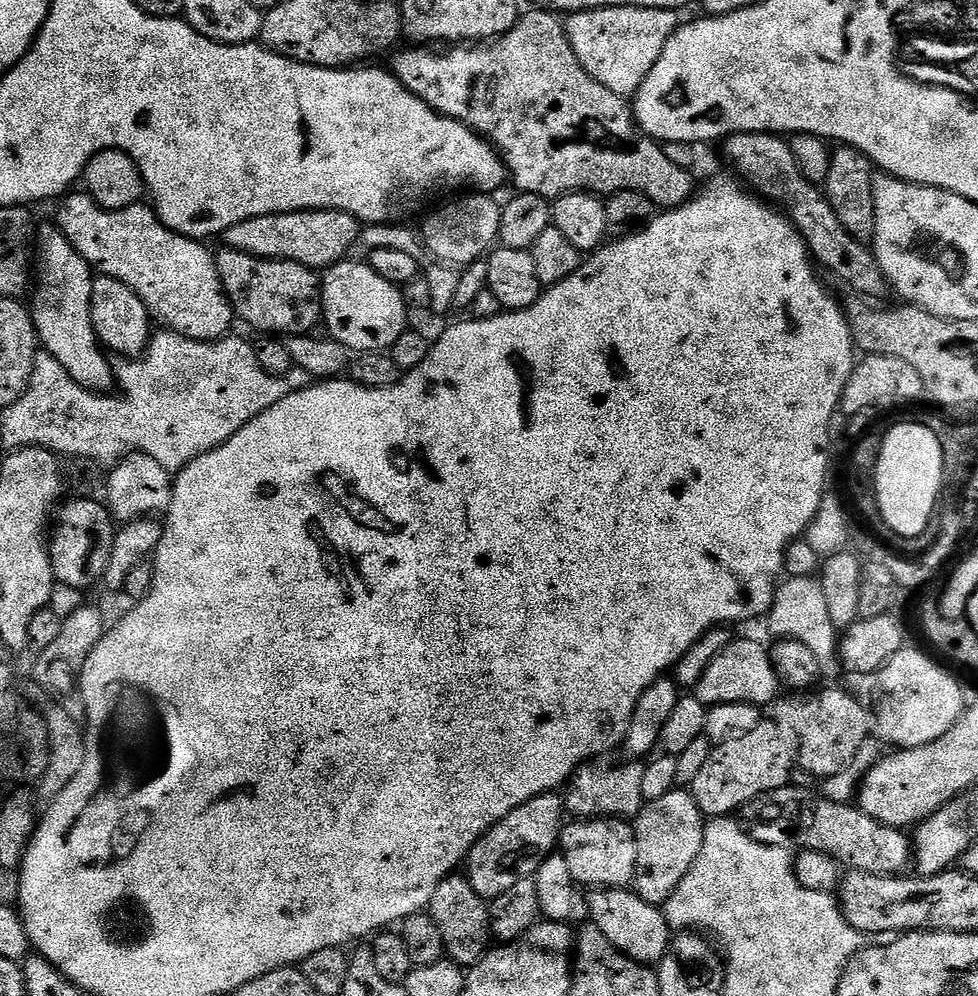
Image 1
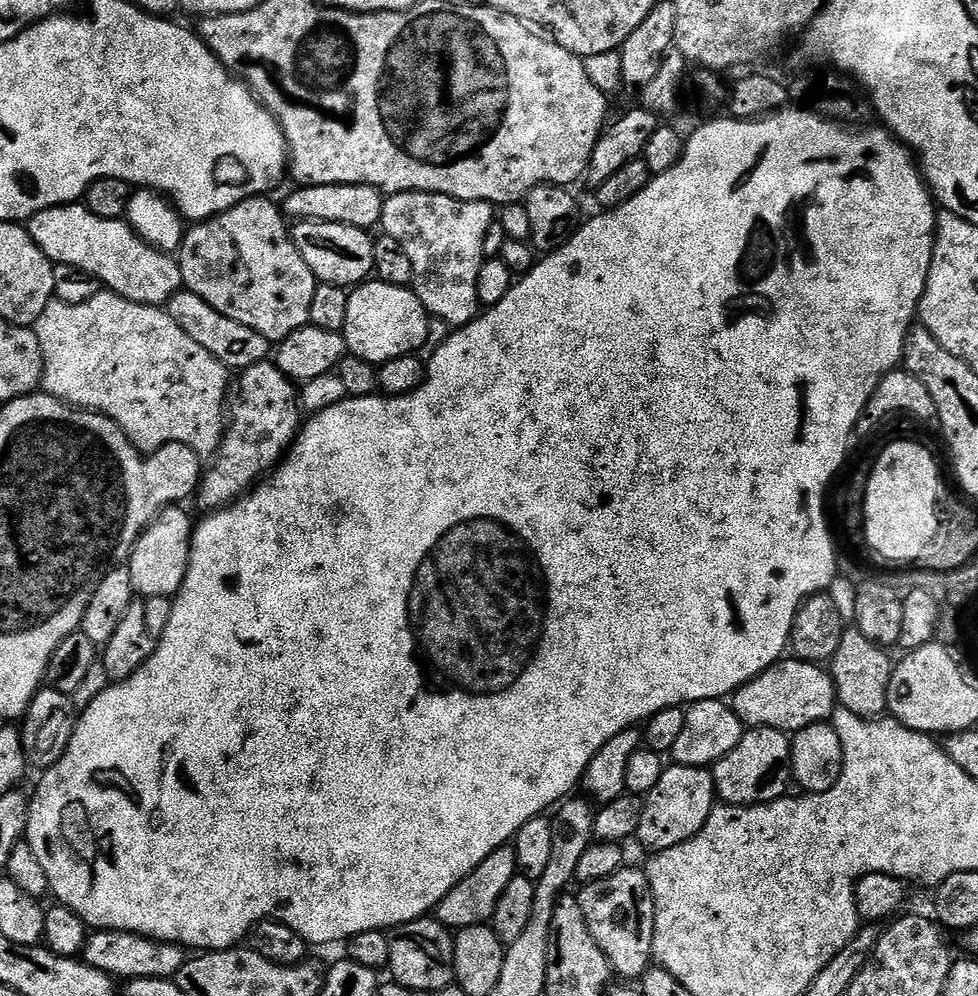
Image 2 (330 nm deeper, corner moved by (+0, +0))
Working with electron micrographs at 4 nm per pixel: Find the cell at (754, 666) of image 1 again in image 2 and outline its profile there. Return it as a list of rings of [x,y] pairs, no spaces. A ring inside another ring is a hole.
[[[781,658],[762,674],[737,688],[730,697],[734,714],[748,728],[773,728],[795,734],[811,724],[823,724],[837,711],[836,687],[821,665]]]

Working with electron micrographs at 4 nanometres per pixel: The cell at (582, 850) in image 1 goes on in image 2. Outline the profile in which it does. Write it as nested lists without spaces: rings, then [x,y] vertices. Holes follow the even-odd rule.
[[[621,866],[606,878],[585,884],[579,890],[578,903],[584,915],[582,924],[588,927],[593,942],[600,947],[597,948],[599,955],[607,958],[617,977],[643,977],[654,960],[652,943],[656,921],[656,907],[647,875],[641,869],[639,872],[636,868]]]

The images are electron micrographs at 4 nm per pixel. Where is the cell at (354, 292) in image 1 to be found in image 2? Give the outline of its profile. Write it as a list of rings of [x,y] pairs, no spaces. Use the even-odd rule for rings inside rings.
[[[379,278],[355,285],[348,293],[344,343],[351,355],[374,365],[419,353],[428,340],[428,311],[411,287],[399,288]]]

